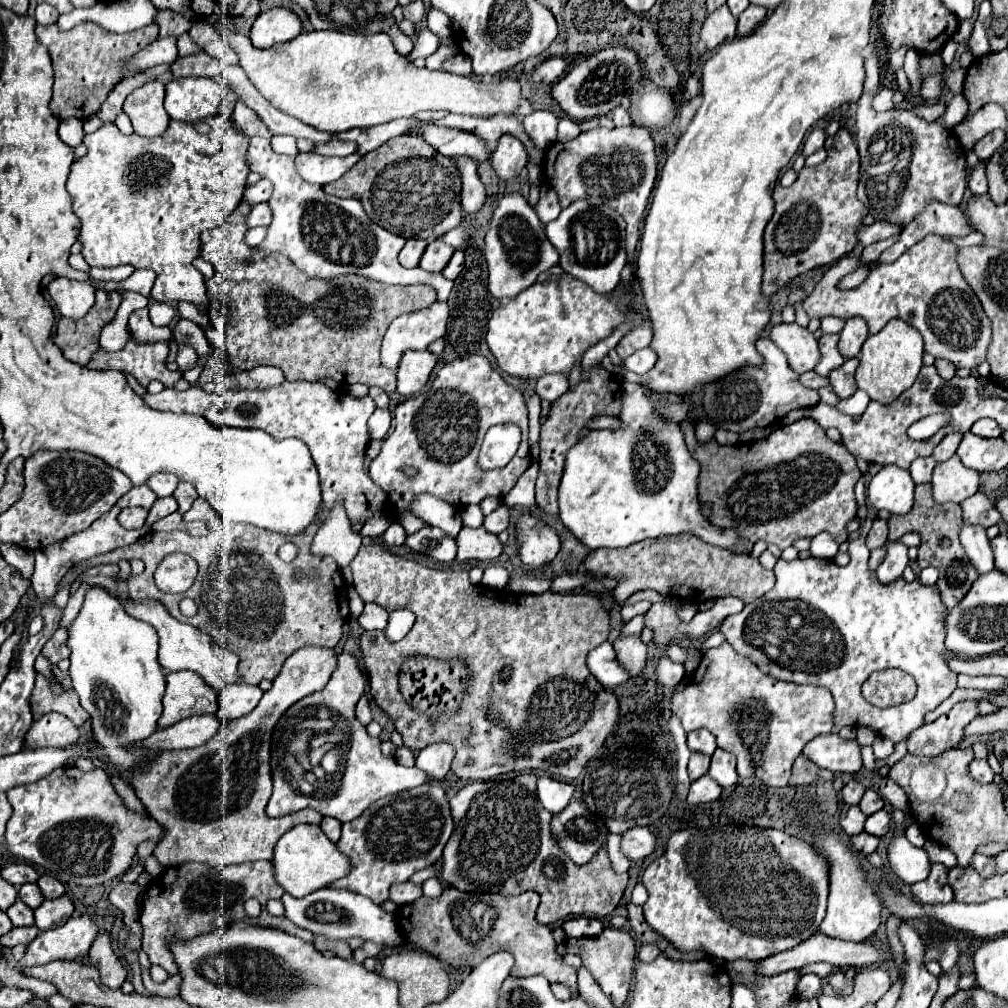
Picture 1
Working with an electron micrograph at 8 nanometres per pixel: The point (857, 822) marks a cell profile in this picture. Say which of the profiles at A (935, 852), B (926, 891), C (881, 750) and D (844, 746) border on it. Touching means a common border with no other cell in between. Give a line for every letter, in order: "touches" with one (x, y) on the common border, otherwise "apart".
A: apart
B: apart
C: apart
D: apart

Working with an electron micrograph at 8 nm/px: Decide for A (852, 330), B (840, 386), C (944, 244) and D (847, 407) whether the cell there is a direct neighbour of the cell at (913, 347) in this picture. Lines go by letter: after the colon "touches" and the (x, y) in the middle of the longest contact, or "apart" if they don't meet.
A: touches (862, 345)
B: touches (855, 373)
C: touches (906, 323)
D: touches (865, 392)

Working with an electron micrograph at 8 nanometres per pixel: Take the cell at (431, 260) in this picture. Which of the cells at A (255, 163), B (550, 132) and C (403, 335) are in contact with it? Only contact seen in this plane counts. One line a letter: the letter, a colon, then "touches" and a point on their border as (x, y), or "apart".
A: touches (428, 270)
B: apart
C: apart

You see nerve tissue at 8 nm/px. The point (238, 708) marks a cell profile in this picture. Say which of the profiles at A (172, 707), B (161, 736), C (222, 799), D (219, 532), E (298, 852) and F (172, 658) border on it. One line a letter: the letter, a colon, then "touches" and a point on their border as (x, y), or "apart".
A: touches (217, 704)
B: touches (219, 718)
C: touches (248, 712)
D: touches (247, 683)
E: apart
F: touches (226, 686)

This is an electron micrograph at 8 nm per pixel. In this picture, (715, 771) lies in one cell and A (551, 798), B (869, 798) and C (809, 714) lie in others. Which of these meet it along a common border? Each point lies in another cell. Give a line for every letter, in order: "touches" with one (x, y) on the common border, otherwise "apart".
A: apart
B: apart
C: touches (733, 756)

